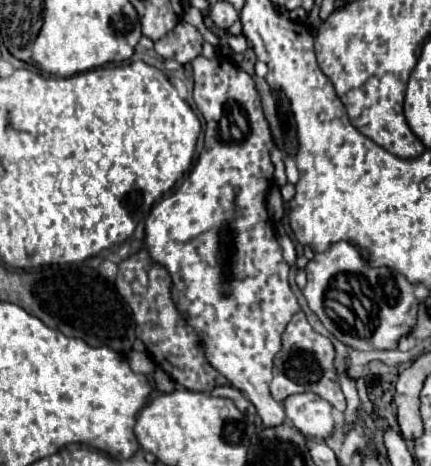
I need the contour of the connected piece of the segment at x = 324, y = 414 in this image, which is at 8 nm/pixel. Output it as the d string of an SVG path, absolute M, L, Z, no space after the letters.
M314 392L292 394L284 400L286 418L304 436L324 440L334 430L332 406Z

